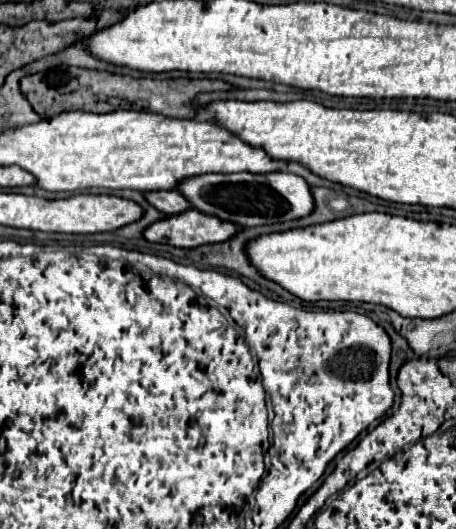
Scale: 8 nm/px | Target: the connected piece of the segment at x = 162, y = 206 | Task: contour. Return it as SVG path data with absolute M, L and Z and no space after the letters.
M151 191L145 193L145 197L153 207L157 207L161 213L167 215L179 215L193 209L193 205L177 191Z

